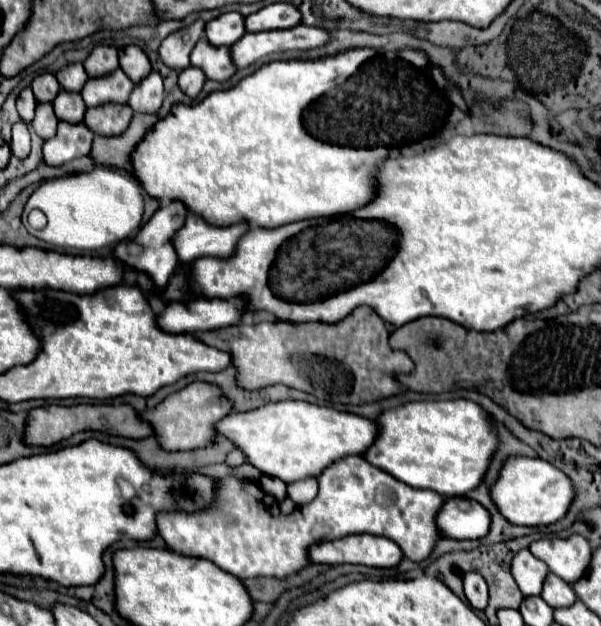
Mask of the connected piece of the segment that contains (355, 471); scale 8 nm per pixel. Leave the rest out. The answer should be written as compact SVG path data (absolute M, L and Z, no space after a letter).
M361 455L345 457L333 465L329 465L319 477L319 493L309 505L297 507L291 515L281 515L275 499L261 489L259 483L241 481L235 477L221 479L221 493L217 493L217 509L209 509L209 513L163 513L157 519L159 535L167 543L169 549L191 555L205 557L215 561L221 569L235 573L241 579L253 577L277 577L287 579L311 565L307 549L319 545L323 541L341 539L355 533L375 533L393 539L405 553L407 559L419 563L425 561L435 549L435 539L443 537L437 529L437 513L443 507L445 499L439 493L429 489L413 489L403 481L393 479L389 473L377 469Z

